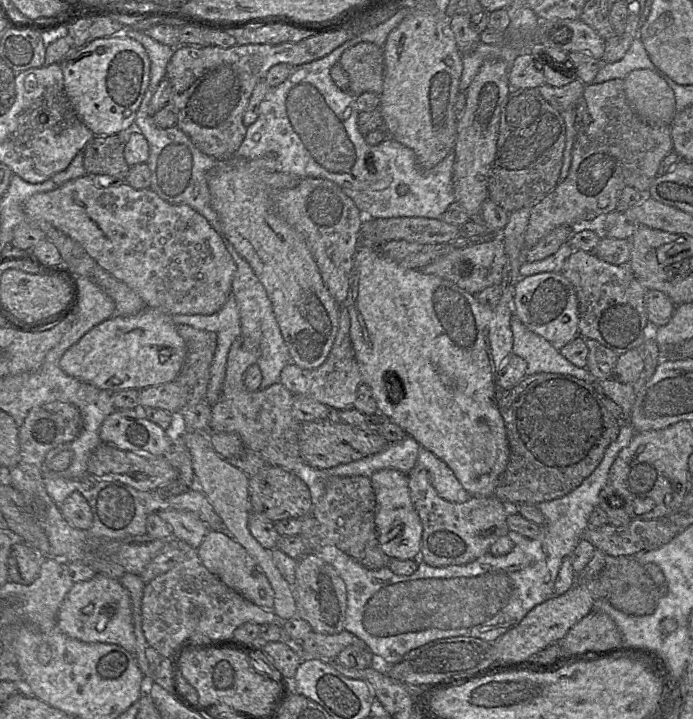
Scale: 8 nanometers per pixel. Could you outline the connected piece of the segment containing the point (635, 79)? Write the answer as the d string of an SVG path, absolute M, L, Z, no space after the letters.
M634 70L624 82L627 100L639 116L650 124L671 125L676 114L675 95L659 73Z

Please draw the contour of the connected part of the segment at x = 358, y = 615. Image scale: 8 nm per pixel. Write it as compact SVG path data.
M622 422L617 438L606 449L601 463L589 477L565 496L536 504L546 517L544 532L540 537L528 539L509 531L514 548L506 555L497 557L488 552L467 564L444 567L432 567L420 560L413 574L401 576L394 574L388 566L376 570L368 569L332 545L315 550L313 554L332 565L345 583L347 605L344 630L363 640L372 654L387 665L394 665L408 652L439 639L474 637L493 643L519 624L535 606L554 596L554 583L562 561L572 553L581 540L582 533L589 527L589 515L599 505L599 494L608 483L610 468L635 433L629 422Z

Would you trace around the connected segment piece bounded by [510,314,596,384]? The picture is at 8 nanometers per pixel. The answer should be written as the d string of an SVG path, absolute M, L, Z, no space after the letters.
M514 314L510 318L510 329L513 336L512 354L525 360L526 375L568 374L589 384L596 379L585 367L573 365L551 343L529 331Z

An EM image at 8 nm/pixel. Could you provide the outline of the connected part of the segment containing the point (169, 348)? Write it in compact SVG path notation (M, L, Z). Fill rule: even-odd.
M146 306L136 315L118 316L96 325L72 345L61 357L60 368L69 376L109 392L137 389L174 381L180 373L187 354L186 343L177 332L171 315Z

